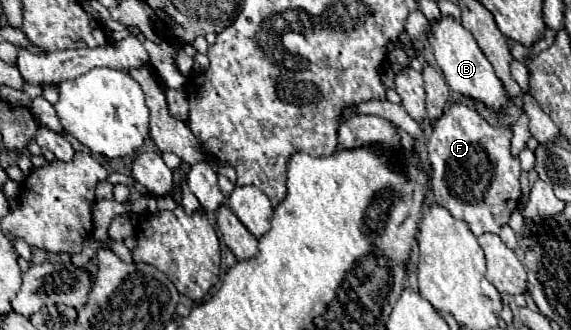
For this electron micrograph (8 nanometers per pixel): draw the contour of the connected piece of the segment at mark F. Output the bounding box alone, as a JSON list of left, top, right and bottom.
[428,101,520,235]

